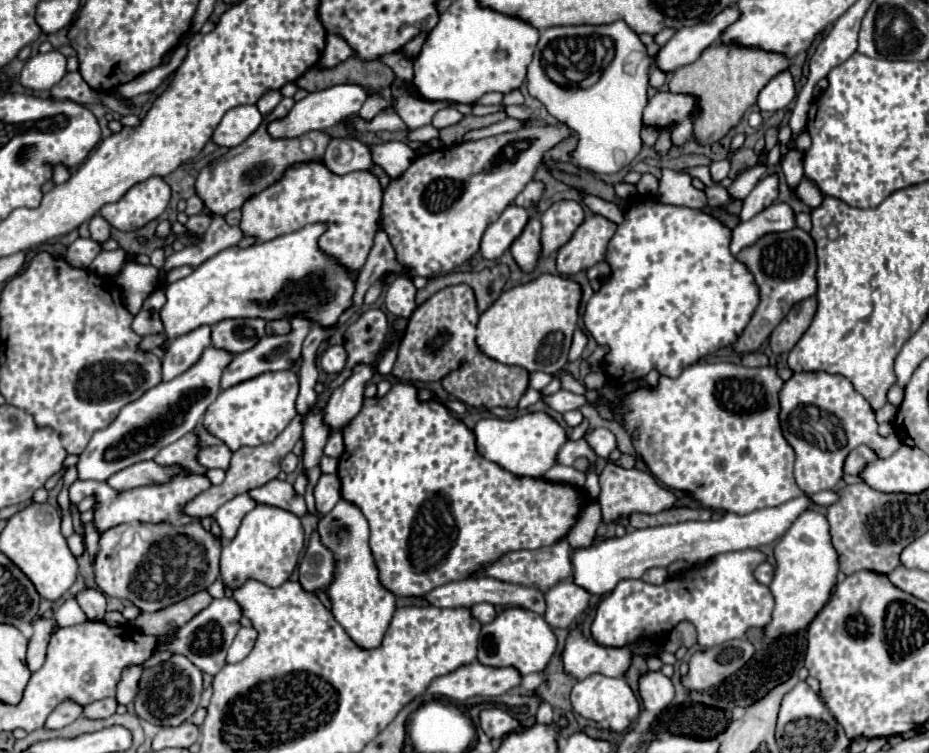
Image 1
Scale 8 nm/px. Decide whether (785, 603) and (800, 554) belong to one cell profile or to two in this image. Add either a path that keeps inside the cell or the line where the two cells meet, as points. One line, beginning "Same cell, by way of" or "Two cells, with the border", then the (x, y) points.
Same cell, by way of (781, 595), (794, 585)

